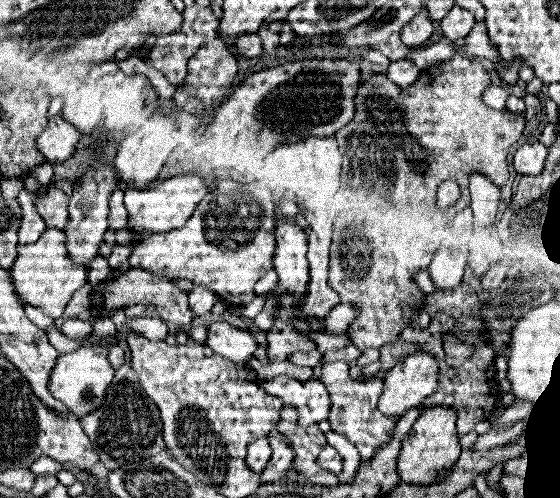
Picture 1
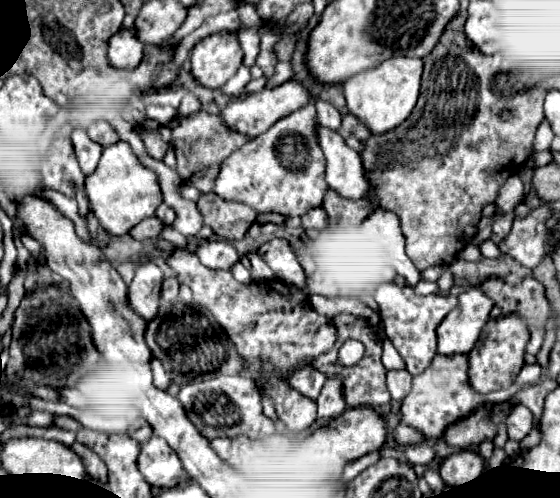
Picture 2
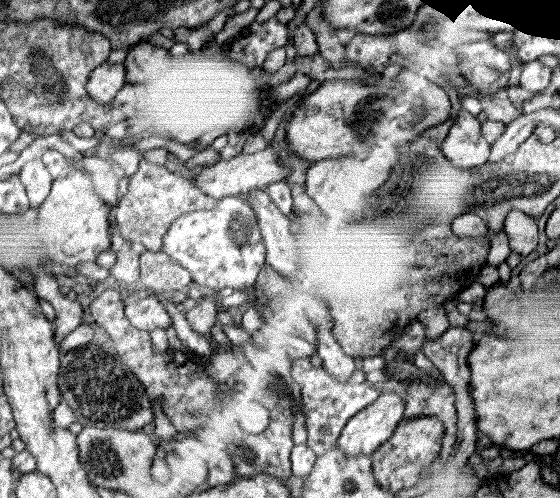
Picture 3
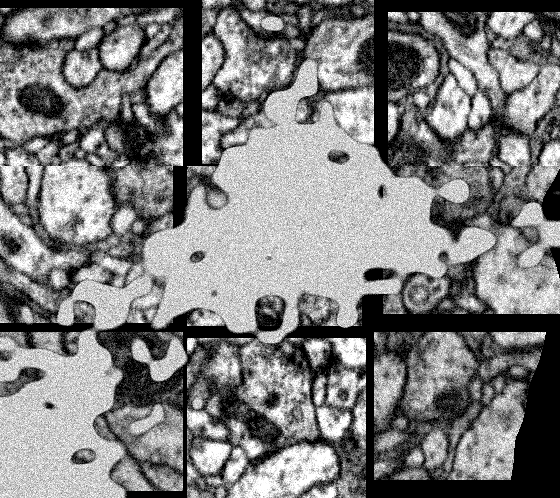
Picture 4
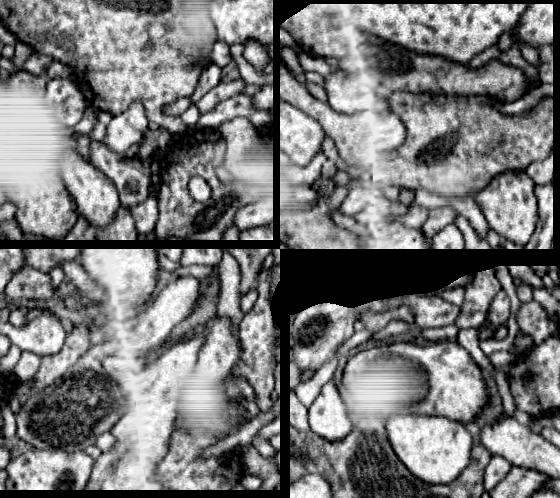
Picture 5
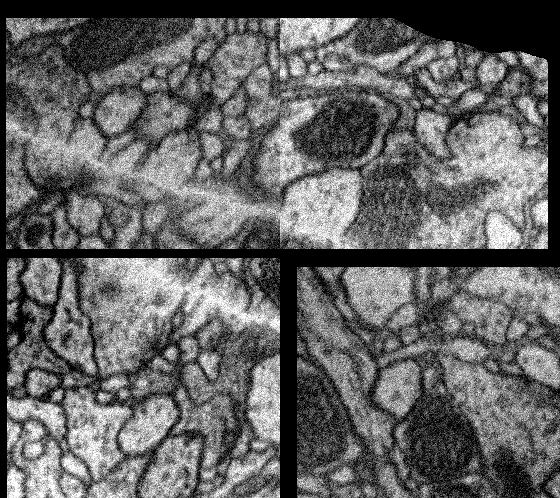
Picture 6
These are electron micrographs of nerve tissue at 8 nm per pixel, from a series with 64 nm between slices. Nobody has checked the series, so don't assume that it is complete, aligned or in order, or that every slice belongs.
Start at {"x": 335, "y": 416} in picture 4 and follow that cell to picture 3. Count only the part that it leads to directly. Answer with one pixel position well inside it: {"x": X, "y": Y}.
{"x": 303, "y": 459}

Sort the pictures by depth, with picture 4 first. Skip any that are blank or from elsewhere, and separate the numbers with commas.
4, 5, 3, 2, 6, 1

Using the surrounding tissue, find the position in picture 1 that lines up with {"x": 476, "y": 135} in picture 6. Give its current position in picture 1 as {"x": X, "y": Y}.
{"x": 451, "y": 90}

